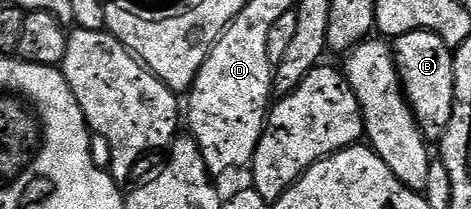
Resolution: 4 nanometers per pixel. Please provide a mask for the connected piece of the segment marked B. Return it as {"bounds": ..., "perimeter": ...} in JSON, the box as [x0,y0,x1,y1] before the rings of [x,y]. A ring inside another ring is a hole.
{"bounds":[392,32,455,142],"perimeter":[[[408,32],[392,41],[393,58],[397,62],[397,75],[401,77],[401,87],[413,110],[413,117],[425,135],[426,141],[437,142],[444,136],[451,122],[453,99],[455,98],[455,70],[453,69],[454,49],[448,48],[434,32]]]}

